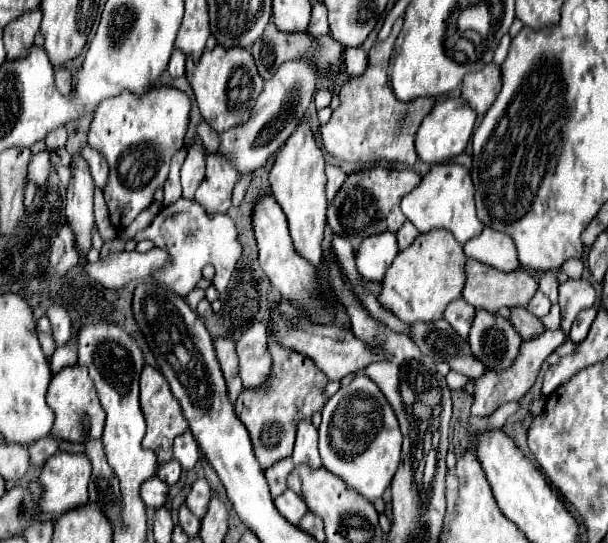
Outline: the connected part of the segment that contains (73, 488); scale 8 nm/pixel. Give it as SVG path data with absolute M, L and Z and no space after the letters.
M57 451L51 459L47 459L47 463L43 465L43 471L39 475L39 483L43 487L43 495L41 495L41 501L39 501L41 511L57 517L57 515L69 511L77 505L87 503L89 479L91 479L91 463L89 463L87 455Z

